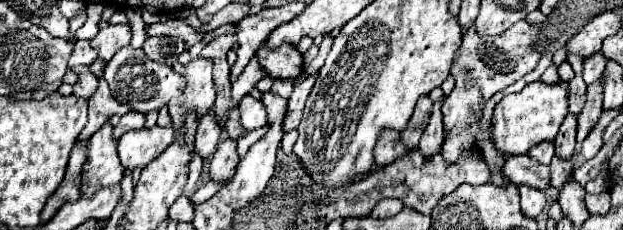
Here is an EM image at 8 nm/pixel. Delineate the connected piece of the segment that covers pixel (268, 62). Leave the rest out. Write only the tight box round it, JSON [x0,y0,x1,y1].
[258,43,304,79]

